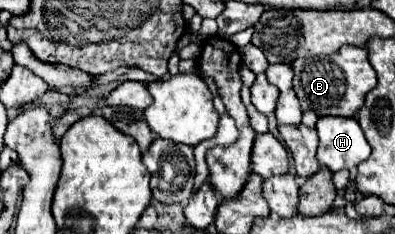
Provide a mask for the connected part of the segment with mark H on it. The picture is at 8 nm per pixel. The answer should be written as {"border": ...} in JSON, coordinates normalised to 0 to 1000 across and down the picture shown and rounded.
{"border":[[[815,496],[800,521],[800,556],[810,581],[810,624],[805,624],[805,684],[815,709],[835,718],[841,735],[856,726],[891,726],[911,692],[922,692],[937,667],[937,615],[922,590],[922,564],[906,530],[901,504],[866,504],[866,496]]]}

